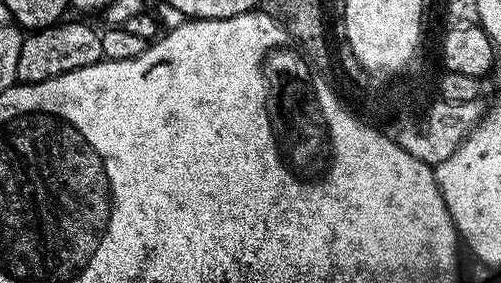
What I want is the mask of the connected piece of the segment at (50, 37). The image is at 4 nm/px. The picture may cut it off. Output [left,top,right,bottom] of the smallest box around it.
[17,20,103,84]

